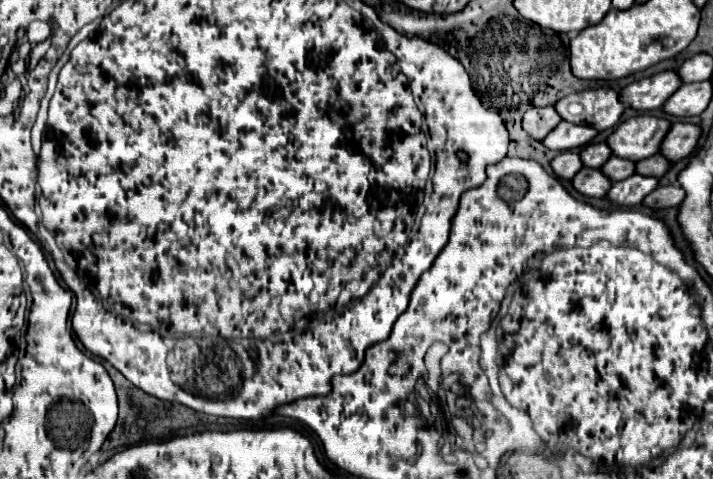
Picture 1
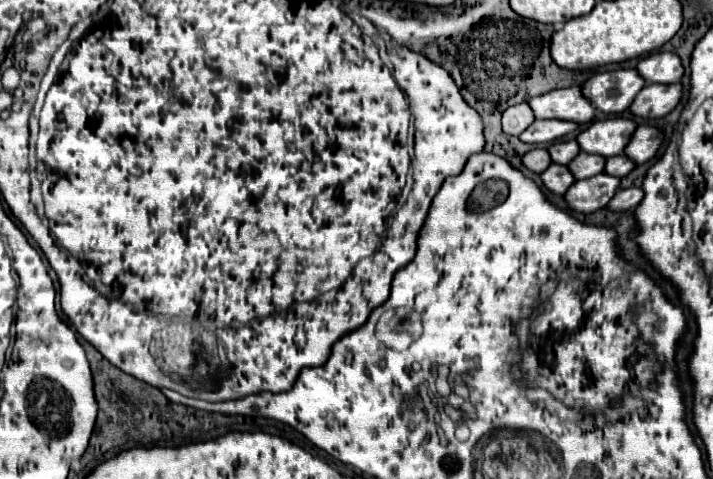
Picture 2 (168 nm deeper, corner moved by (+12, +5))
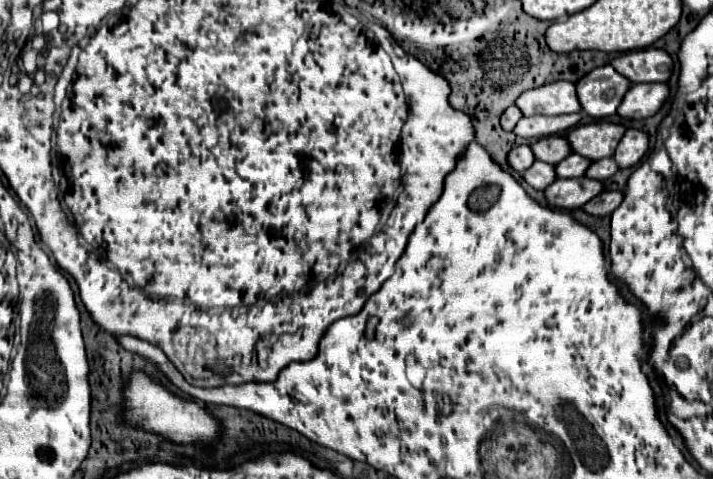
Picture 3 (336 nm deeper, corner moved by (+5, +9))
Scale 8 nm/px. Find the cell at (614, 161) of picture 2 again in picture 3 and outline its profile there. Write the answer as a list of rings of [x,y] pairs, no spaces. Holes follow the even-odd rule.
[[[603,158],[603,160],[599,160],[599,162],[593,162],[593,164],[589,166],[589,170],[587,170],[585,176],[597,178],[597,180],[607,180],[607,178],[611,178],[617,170],[619,170],[619,166],[617,166],[617,162],[615,162],[613,158]]]

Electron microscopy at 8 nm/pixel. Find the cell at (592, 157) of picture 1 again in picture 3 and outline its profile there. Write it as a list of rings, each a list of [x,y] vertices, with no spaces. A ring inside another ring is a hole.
[[[547,136],[535,142],[531,148],[537,160],[553,164],[553,166],[559,164],[563,158],[567,158],[567,154],[571,154],[571,146],[565,136]]]

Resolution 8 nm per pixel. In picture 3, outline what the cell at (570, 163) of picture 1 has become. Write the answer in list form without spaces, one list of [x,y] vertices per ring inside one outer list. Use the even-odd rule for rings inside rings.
[[[517,146],[509,152],[509,164],[513,166],[513,170],[523,172],[527,170],[527,166],[531,166],[535,162],[535,154],[531,154],[531,146]]]

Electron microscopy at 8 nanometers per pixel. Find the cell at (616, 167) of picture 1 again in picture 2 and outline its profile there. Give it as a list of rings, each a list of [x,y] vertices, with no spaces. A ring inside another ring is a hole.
[[[580,152],[580,154],[568,164],[568,170],[572,172],[572,176],[574,176],[576,180],[592,178],[592,176],[604,172],[604,158],[594,156],[594,154],[584,154],[584,152]]]

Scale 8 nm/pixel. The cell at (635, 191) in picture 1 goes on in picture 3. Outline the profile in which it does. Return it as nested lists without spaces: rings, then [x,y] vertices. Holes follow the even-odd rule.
[[[571,178],[571,180],[555,180],[547,190],[547,202],[557,208],[583,208],[591,198],[599,196],[605,190],[605,184],[595,178]]]

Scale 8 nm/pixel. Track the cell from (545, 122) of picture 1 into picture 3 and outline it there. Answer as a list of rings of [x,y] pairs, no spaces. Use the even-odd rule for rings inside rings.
[[[509,106],[509,108],[503,112],[503,116],[501,116],[501,126],[503,126],[503,130],[509,130],[509,132],[511,132],[521,118],[523,118],[521,110],[519,110],[517,106]]]

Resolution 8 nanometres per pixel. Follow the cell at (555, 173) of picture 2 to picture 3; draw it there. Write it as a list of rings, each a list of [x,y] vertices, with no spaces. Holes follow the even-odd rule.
[[[535,162],[525,174],[523,174],[525,182],[537,190],[545,190],[545,186],[551,186],[551,182],[557,180],[555,174],[555,166],[545,164],[545,162]]]

